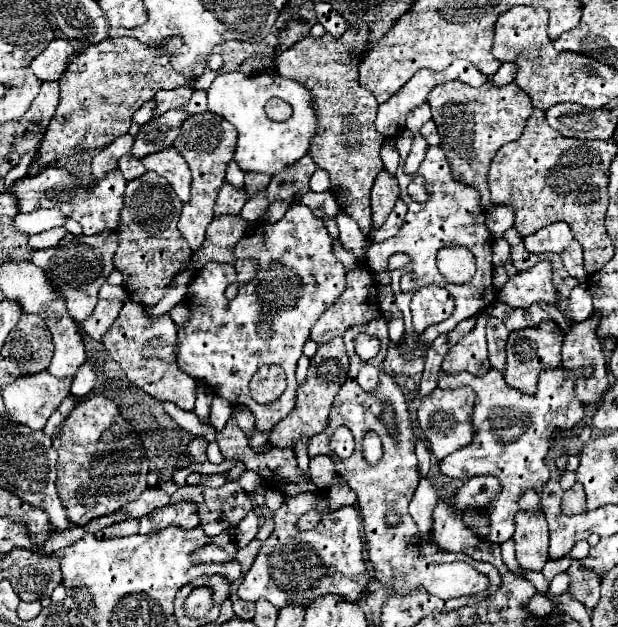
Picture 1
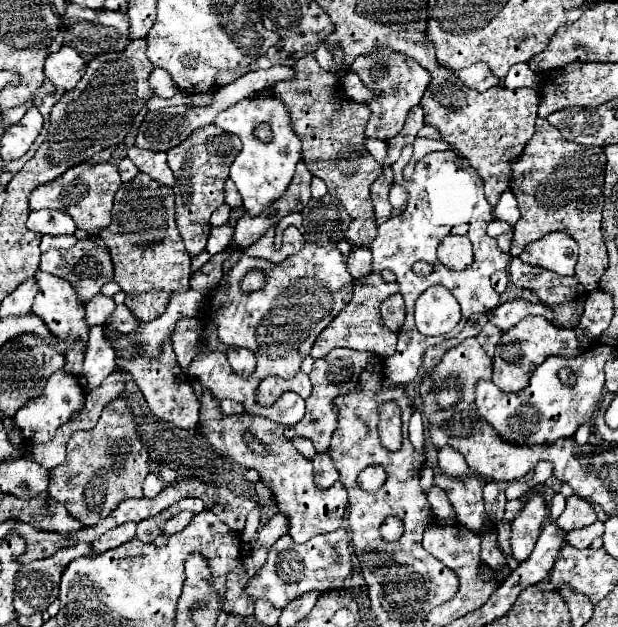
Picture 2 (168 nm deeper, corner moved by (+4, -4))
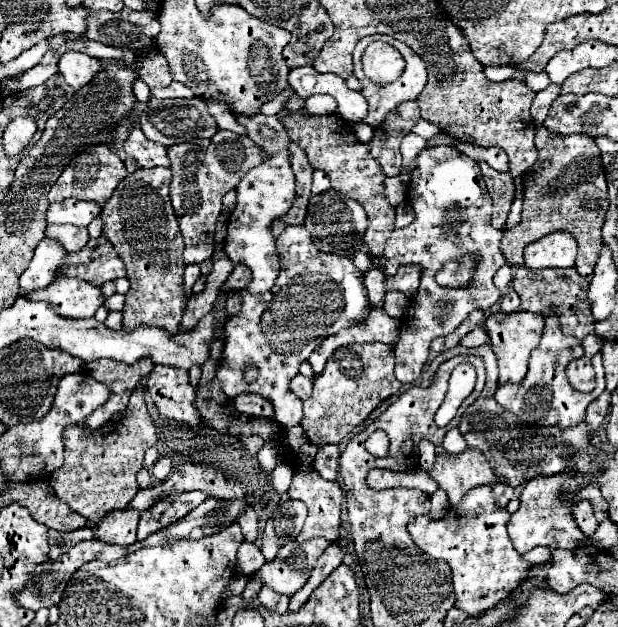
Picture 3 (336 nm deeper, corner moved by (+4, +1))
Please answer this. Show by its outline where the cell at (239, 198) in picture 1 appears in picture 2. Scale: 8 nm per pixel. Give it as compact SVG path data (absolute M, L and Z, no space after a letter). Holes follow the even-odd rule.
M224 203L220 209L216 209L214 213L212 213L212 219L210 219L210 223L212 223L212 227L220 227L220 225L226 225L228 223L228 217L230 217L230 207Z

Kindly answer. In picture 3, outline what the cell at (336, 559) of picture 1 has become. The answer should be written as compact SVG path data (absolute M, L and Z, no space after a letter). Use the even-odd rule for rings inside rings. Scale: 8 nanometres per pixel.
M312 538L304 544L296 544L296 540L284 544L280 548L276 560L266 562L256 576L262 578L262 582L268 588L274 588L280 594L294 596L310 578L312 568L316 566L318 556L330 546L330 540L324 538Z

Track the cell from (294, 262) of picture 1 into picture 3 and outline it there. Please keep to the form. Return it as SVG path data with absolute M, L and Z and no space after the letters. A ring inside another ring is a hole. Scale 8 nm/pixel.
M304 226L284 228L276 238L276 252L280 252L282 266L276 284L260 296L238 290L242 306L238 314L226 320L226 344L216 366L216 378L228 398L242 392L264 396L274 406L274 420L284 428L292 428L300 424L302 418L302 400L290 390L290 380L298 374L298 366L308 360L326 336L360 322L368 314L370 302L362 272L352 260L348 256L320 252ZM248 362L260 368L260 376L252 384L242 380L242 370Z

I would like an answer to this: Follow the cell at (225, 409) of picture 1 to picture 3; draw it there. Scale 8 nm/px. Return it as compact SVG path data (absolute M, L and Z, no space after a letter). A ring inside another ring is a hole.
M240 394L234 398L234 404L236 404L236 410L246 416L266 416L266 418L274 416L272 404L258 394Z

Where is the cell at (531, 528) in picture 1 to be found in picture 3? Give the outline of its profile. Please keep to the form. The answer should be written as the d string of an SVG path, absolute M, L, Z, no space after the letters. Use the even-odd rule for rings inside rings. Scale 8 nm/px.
M572 472L554 474L548 478L532 478L524 486L520 494L520 508L512 514L508 522L508 534L512 538L514 548L524 554L536 546L548 546L548 548L580 548L586 544L586 536L580 532L572 518L572 506L564 506L566 496L574 494L576 490L584 488L588 482Z

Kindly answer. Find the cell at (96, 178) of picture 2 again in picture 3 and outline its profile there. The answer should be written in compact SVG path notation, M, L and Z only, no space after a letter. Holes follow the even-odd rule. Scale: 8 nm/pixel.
M104 144L90 146L84 150L84 154L76 162L68 164L68 168L60 174L58 182L50 188L48 200L62 202L66 198L76 198L76 200L92 200L92 202L104 206L124 176L126 176L124 162L114 152L110 152Z

